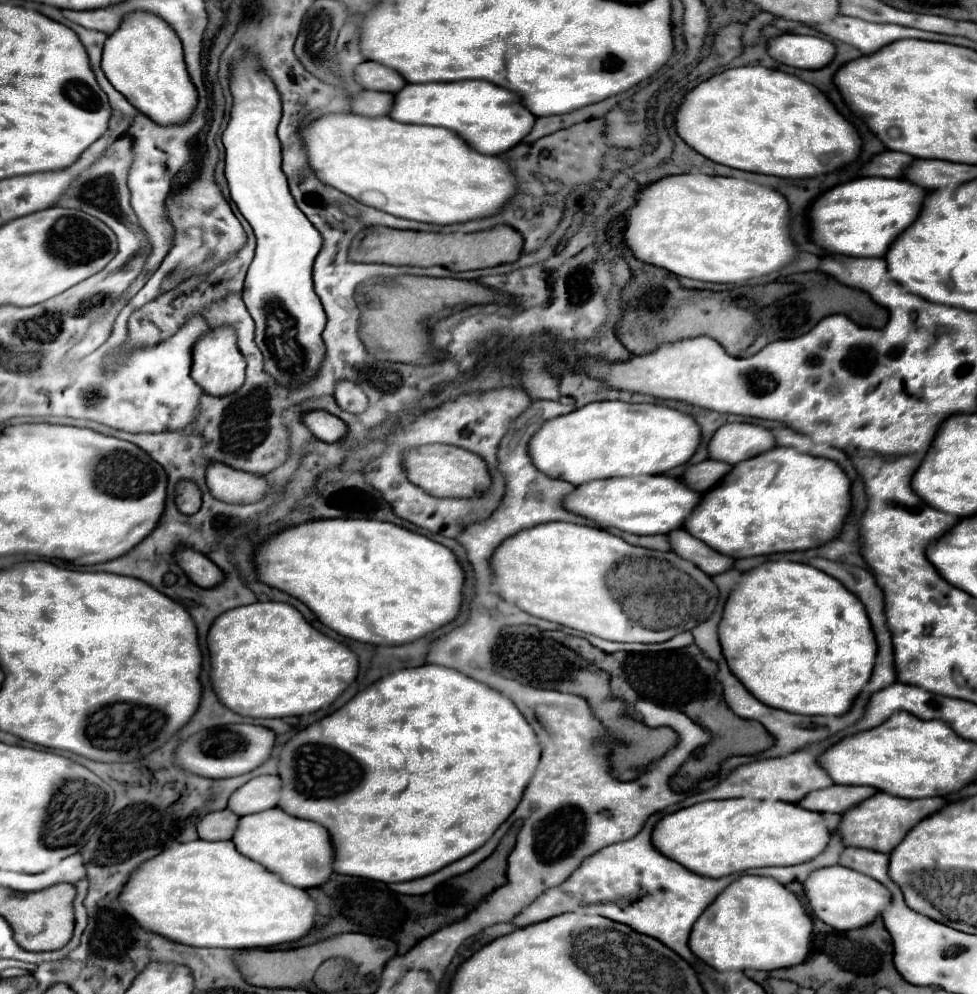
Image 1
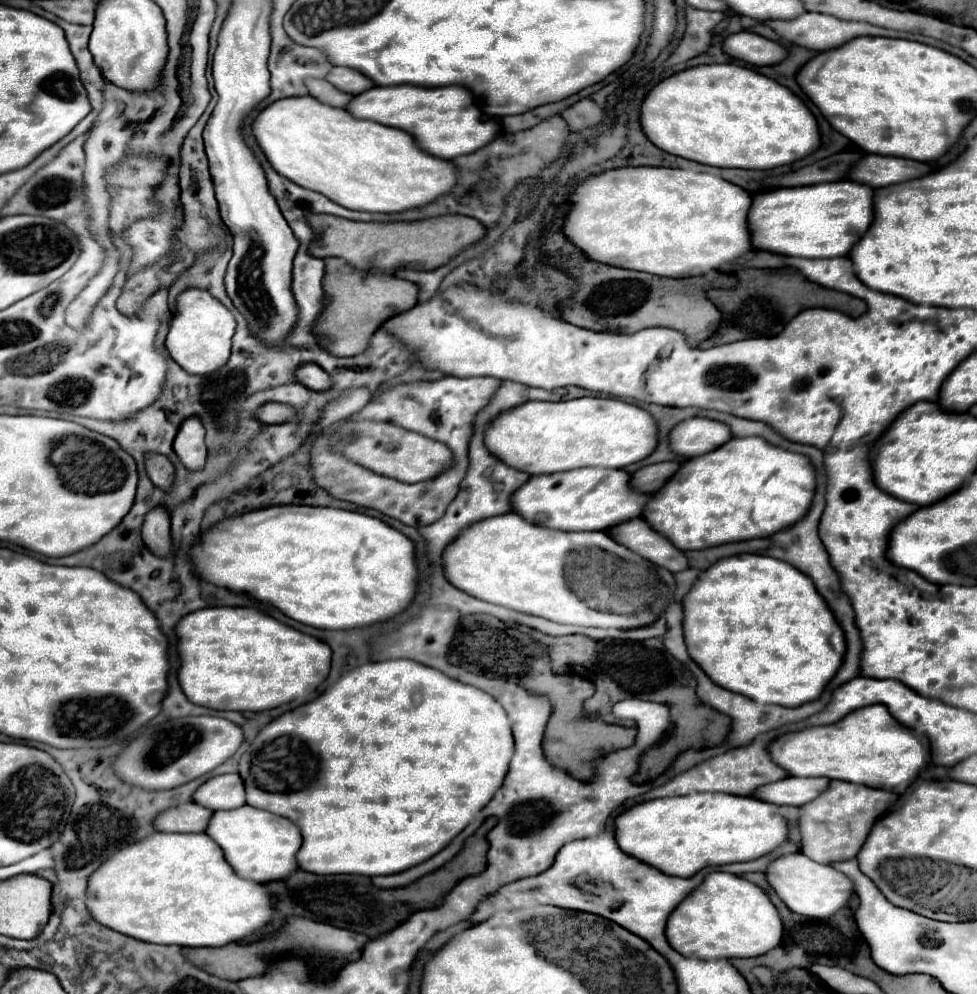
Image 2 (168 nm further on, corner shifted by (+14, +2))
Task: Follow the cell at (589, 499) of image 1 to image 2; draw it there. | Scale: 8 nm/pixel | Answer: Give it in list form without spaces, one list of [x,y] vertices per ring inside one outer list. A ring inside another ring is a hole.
[[[577,468],[577,472],[557,472],[557,476],[531,476],[529,484],[523,484],[513,494],[513,512],[531,524],[555,528],[555,530],[603,530],[629,518],[639,518],[651,496],[637,494],[629,486],[629,474],[609,468]]]

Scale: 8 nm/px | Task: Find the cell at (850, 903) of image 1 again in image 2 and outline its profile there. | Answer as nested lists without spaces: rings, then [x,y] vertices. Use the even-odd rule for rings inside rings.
[[[795,852],[789,856],[779,856],[777,860],[773,860],[767,866],[765,876],[767,876],[769,886],[777,892],[777,896],[785,902],[785,906],[791,912],[805,914],[809,918],[833,916],[837,910],[841,910],[847,904],[849,896],[853,894],[853,884],[845,874],[837,872],[833,866],[817,864],[801,852]]]

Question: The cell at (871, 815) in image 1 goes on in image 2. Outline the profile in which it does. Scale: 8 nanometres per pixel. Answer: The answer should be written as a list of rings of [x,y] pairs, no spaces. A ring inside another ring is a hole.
[[[841,780],[829,782],[829,792],[821,792],[813,804],[803,804],[799,808],[801,852],[819,864],[855,858],[871,826],[885,812],[891,800],[895,800],[895,794],[887,790],[875,790],[863,784],[849,784]]]

